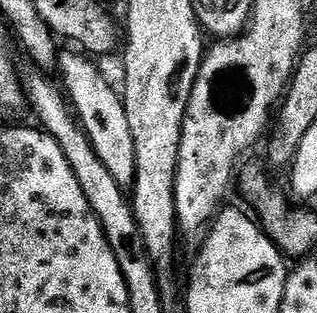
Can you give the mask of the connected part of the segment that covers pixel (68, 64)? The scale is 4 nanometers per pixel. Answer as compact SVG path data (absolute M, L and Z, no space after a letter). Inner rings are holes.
M63 51L59 55L59 73L62 72L67 99L74 104L73 109L80 126L110 174L123 188L131 187L136 178L135 142L133 140L127 110L121 93L108 82L87 55Z

